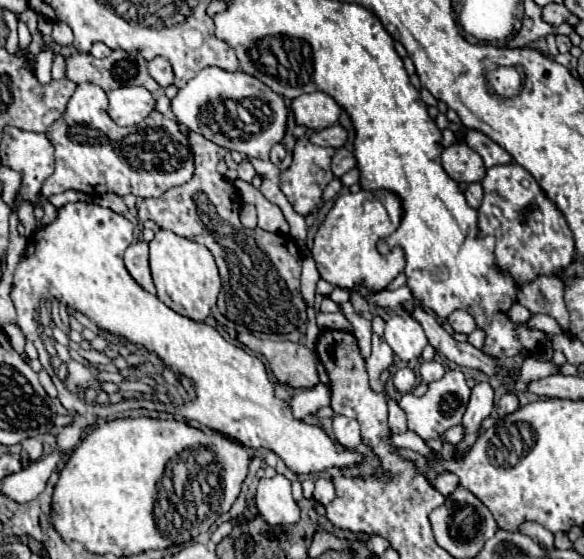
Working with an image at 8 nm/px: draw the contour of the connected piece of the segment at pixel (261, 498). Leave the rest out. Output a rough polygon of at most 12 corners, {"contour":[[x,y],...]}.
{"contour":[[262,477],[256,507],[270,525],[300,519],[290,481]]}

